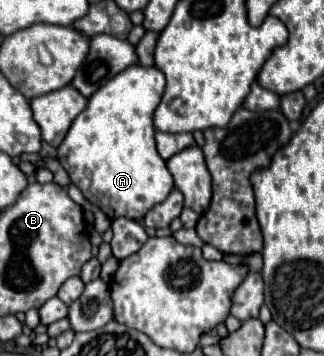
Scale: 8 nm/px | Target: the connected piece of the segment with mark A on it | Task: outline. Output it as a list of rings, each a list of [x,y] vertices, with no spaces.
[[[139,64],[129,66],[89,98],[87,108],[73,120],[65,140],[57,148],[57,158],[71,182],[111,220],[119,216],[131,220],[143,218],[173,188],[165,160],[155,148],[153,112],[163,90],[165,76],[161,70]]]

